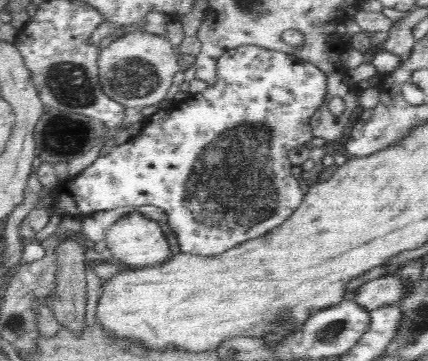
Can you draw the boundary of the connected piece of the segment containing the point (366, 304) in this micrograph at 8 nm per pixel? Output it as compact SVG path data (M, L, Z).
M395 273L369 280L355 290L354 302L364 310L374 310L384 305L394 305L409 293L409 284L405 284Z

